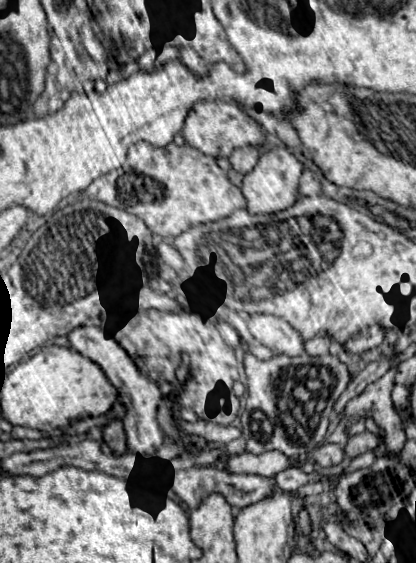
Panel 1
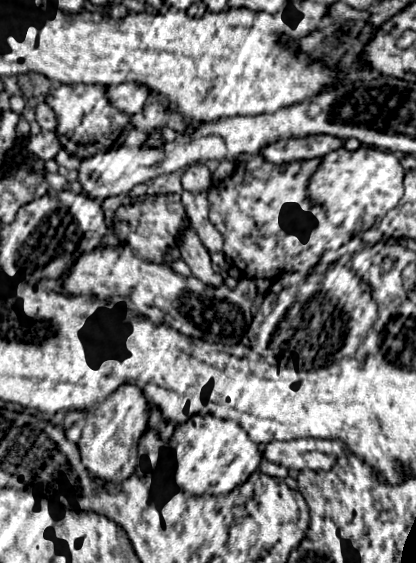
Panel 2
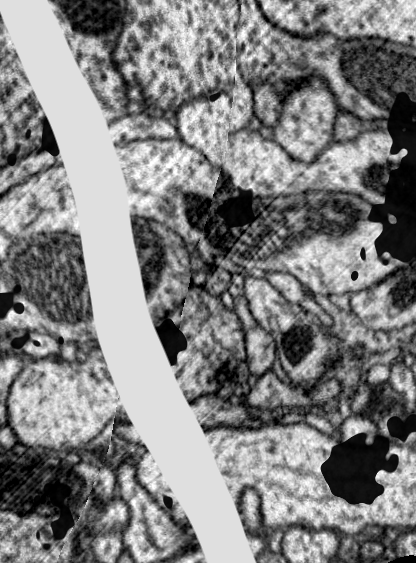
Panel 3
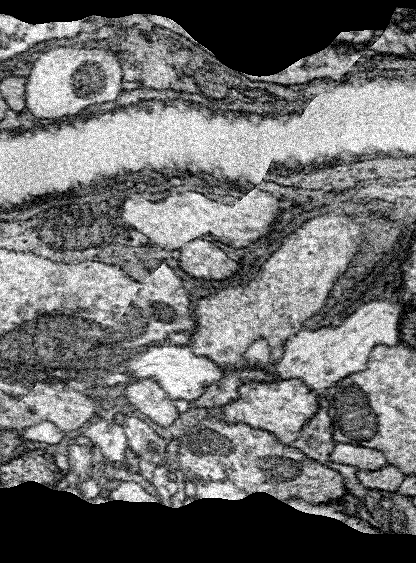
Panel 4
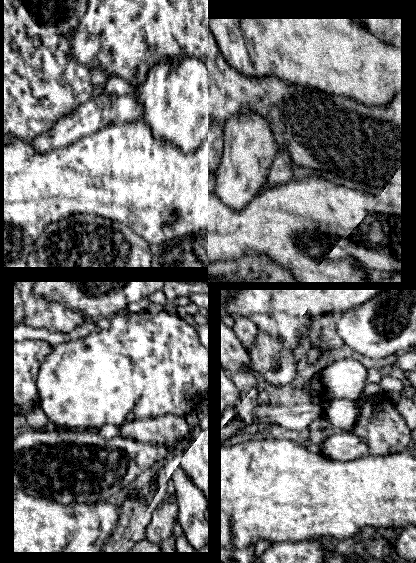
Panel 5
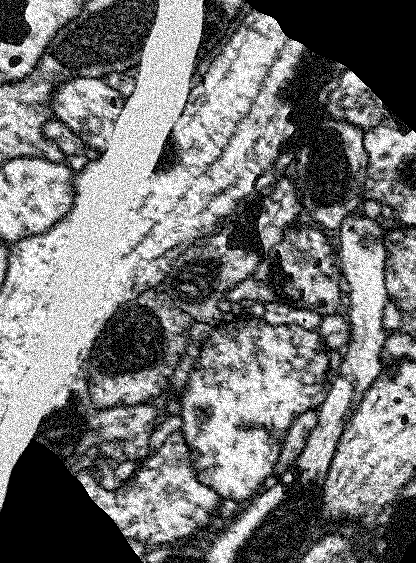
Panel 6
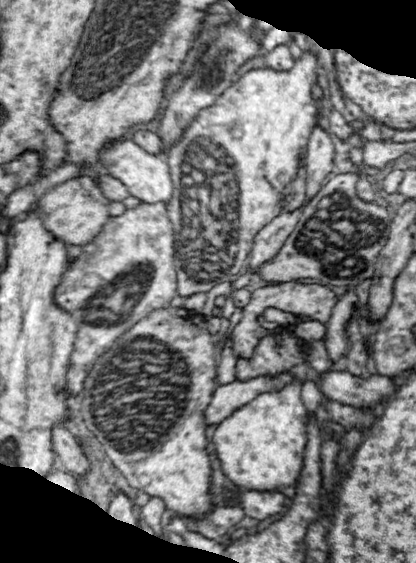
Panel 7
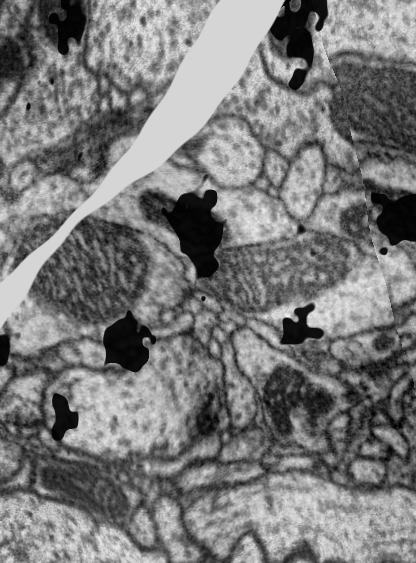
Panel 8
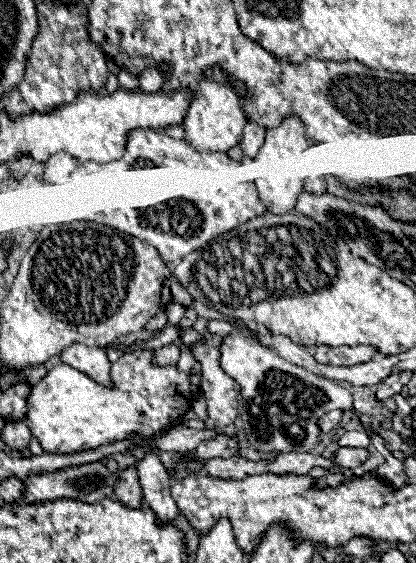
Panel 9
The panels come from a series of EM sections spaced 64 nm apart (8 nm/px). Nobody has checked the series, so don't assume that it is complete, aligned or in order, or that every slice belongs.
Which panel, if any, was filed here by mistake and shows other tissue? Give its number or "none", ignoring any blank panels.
4

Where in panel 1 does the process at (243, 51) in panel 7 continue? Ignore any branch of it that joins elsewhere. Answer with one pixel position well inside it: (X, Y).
(380, 212)

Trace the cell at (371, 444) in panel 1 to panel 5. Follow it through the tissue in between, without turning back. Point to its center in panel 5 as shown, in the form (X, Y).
(347, 446)

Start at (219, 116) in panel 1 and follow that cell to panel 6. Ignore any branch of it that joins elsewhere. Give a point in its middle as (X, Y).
(27, 196)

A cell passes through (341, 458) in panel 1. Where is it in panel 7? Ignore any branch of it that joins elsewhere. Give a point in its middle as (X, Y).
(393, 259)

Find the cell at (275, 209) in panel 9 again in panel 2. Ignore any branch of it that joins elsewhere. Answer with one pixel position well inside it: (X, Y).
(108, 447)

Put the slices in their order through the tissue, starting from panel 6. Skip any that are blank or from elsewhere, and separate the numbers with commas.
6, 2, 5, 3, 8, 9, 7, 1

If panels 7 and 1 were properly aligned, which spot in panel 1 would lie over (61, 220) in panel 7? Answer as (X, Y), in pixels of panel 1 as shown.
(197, 118)

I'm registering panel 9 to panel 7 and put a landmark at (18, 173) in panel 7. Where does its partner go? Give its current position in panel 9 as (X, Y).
(240, 56)

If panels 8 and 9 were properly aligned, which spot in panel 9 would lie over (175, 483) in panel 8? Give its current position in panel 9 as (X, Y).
(158, 457)

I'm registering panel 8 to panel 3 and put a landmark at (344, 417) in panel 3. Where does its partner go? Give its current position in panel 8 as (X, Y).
(343, 458)

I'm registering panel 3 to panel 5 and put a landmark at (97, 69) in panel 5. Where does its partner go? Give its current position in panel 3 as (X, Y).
(130, 89)

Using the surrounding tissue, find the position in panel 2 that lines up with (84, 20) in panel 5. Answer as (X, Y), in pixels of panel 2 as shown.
(294, 542)

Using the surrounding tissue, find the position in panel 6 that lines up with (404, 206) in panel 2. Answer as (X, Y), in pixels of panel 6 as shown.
(181, 475)

